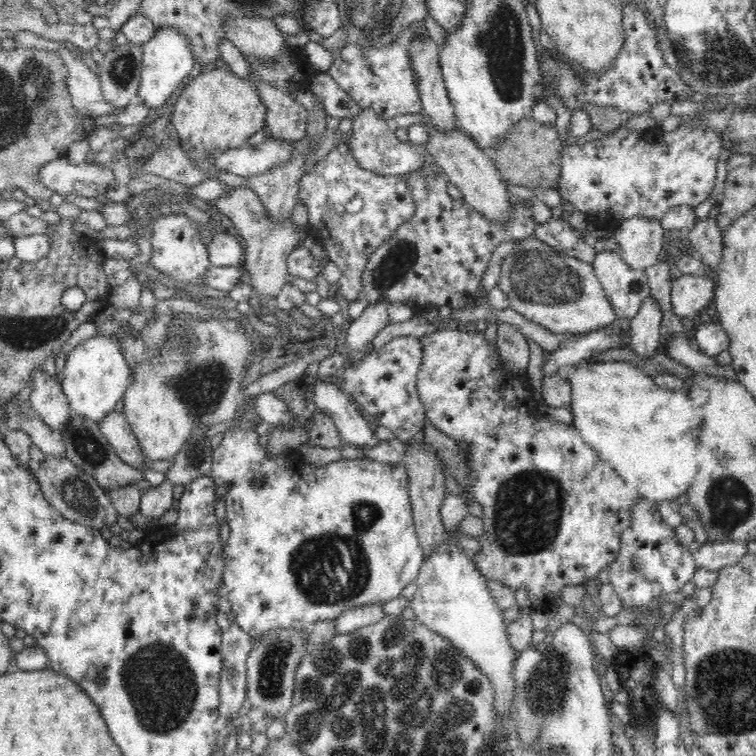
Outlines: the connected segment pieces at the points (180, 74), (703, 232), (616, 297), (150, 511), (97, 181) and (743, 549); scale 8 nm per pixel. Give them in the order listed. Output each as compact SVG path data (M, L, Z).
M156 28L156 34L144 44L139 99L150 108L151 115L162 110L166 100L172 96L176 88L184 86L195 65L194 55L189 40L173 28Z
M708 217L697 222L689 232L689 240L703 258L702 262L709 268L709 272L715 275L716 268L722 260L723 232L716 219Z
M615 251L596 253L592 265L600 285L606 291L608 301L612 303L616 318L634 318L644 299L651 294L646 272L638 272L634 267L630 267Z
M166 480L157 487L151 487L140 498L140 510L145 517L159 519L162 514L174 505L174 498L180 490L174 483Z
M65 157L47 162L38 170L38 179L47 188L64 195L97 198L115 178L112 168L98 163L72 164Z
M713 542L700 546L693 554L697 568L719 572L726 566L733 566L748 554L748 543L745 542Z

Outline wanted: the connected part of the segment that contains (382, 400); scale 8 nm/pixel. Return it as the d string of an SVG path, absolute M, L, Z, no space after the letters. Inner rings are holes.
M412 335L398 336L345 368L340 384L341 389L356 400L365 416L376 418L404 442L420 437L427 420L424 403L416 390L416 372L424 358L422 352L420 339Z

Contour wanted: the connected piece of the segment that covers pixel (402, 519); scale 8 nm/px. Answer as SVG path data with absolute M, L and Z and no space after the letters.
M253 427L246 429L234 428L223 433L223 439L213 450L213 463L209 476L214 479L216 486L228 488L224 500L226 508L226 522L230 527L230 537L225 548L225 568L223 580L228 590L228 599L232 613L240 628L251 637L260 639L264 632L274 629L295 628L299 631L308 630L314 622L338 619L349 609L367 605L382 604L400 596L404 587L416 582L420 573L423 549L420 545L416 527L414 526L411 498L408 490L408 475L405 466L378 462L368 456L363 458L339 458L324 466L298 462L298 466L288 463L287 454L267 456L267 447L260 445L258 433Z

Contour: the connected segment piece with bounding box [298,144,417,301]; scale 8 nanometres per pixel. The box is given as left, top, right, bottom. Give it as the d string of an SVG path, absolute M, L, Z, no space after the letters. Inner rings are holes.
M340 144L300 178L299 200L308 207L308 230L326 250L329 260L340 269L339 291L353 301L362 290L362 272L372 252L401 224L412 220L416 200L403 175L382 176L366 170L350 155L348 145Z

